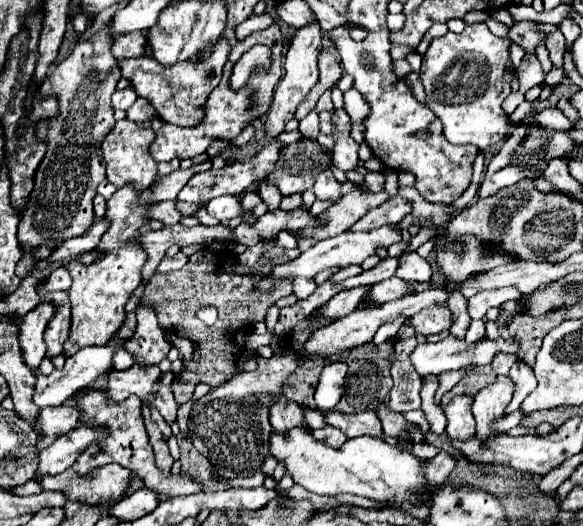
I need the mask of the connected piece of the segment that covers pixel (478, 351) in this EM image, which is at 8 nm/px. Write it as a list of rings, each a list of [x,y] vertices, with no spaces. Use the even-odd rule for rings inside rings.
[[[447,335],[443,341],[439,343],[423,343],[423,345],[417,345],[413,355],[411,355],[411,361],[417,369],[419,375],[439,375],[443,371],[457,371],[457,369],[463,369],[463,367],[469,367],[469,365],[489,365],[493,361],[493,357],[497,353],[507,353],[507,355],[515,355],[519,351],[519,341],[517,339],[479,339],[475,343],[467,343],[465,339],[459,339],[455,335]]]

